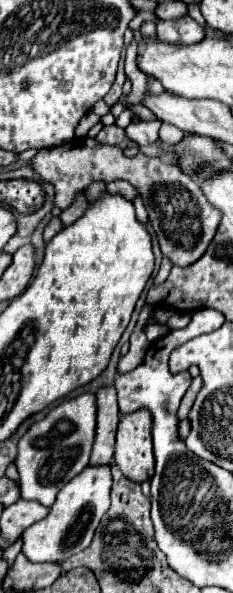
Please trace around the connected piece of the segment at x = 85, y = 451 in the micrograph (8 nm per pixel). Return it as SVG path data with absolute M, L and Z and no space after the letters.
M82 394L66 400L50 414L32 424L30 430L18 442L16 468L20 472L20 494L24 500L36 500L44 506L52 506L58 490L68 484L78 472L88 466L96 432L96 396Z

